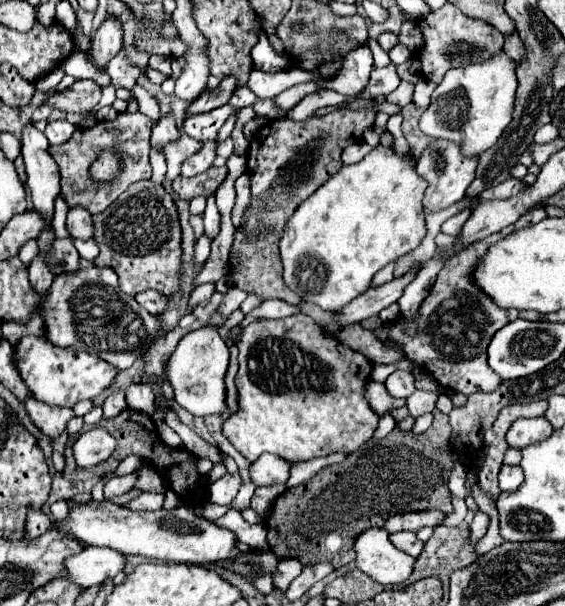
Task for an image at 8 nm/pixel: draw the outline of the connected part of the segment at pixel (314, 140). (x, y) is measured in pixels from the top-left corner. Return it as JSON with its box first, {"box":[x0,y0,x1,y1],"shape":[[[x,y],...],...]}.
{"box":[232,110,374,304],"shape":[[[336,110],[320,118],[310,116],[302,122],[280,118],[264,124],[254,134],[248,148],[252,210],[244,216],[244,230],[236,230],[236,242],[232,246],[232,258],[236,252],[240,254],[240,268],[234,272],[234,286],[246,290],[248,294],[260,294],[264,298],[280,298],[290,304],[300,302],[300,296],[296,292],[290,292],[282,280],[278,240],[282,236],[284,224],[300,202],[304,202],[340,170],[342,150],[356,140],[362,140],[362,130],[374,124],[374,116],[374,110]]]}

